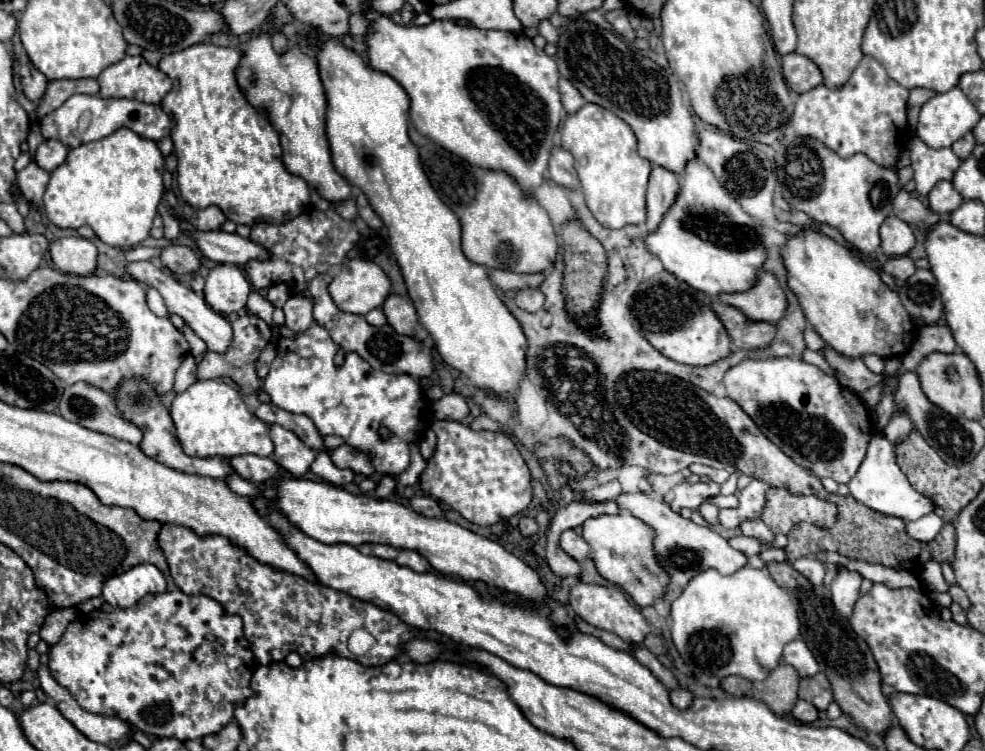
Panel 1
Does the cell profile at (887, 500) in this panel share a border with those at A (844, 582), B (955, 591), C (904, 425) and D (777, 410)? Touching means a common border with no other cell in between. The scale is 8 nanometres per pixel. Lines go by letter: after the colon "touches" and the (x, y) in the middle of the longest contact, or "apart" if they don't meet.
A: apart
B: apart
C: touches (887, 438)
D: touches (862, 461)

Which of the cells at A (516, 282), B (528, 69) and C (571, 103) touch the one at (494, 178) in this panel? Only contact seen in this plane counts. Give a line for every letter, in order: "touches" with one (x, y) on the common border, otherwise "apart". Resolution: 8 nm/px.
A: touches (518, 272)
B: touches (481, 167)
C: apart

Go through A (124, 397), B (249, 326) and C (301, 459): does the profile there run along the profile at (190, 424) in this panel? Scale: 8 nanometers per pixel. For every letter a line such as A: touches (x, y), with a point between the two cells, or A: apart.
A: touches (181, 444)
B: touches (209, 379)
C: touches (271, 440)

